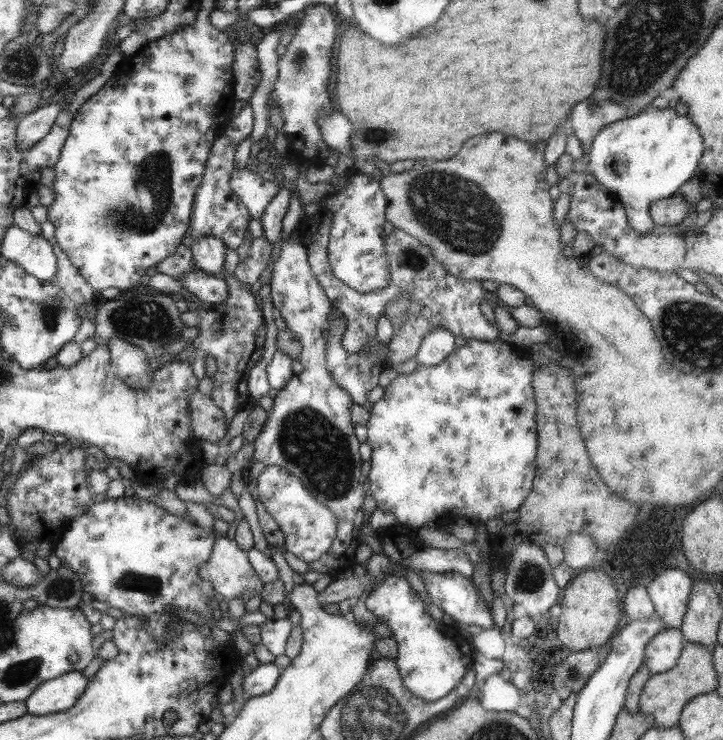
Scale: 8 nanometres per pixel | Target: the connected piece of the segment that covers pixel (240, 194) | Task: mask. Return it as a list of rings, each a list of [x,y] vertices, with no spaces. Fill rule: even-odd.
[[[233,167],[228,185],[247,208],[248,216],[260,219],[267,203],[277,194],[278,183],[275,180],[266,182],[259,174]]]

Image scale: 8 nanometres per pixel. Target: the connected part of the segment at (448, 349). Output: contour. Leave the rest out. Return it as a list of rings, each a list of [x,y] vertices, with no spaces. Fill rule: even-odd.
[[[435,329],[425,338],[421,339],[420,348],[415,355],[414,360],[417,365],[435,366],[443,359],[448,358],[452,354],[455,342],[453,341],[453,333],[447,329]]]

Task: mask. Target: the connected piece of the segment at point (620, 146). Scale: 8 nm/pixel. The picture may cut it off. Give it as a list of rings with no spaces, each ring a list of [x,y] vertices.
[[[651,107],[641,113],[636,112],[627,115],[624,119],[605,125],[593,137],[591,147],[587,151],[587,167],[593,172],[592,175],[599,185],[612,193],[624,205],[629,227],[635,229],[637,233],[643,234],[656,227],[652,217],[649,216],[649,204],[653,200],[663,200],[663,198],[671,198],[677,194],[679,186],[697,173],[702,154],[704,152],[701,136],[697,132],[697,128],[689,122],[687,116],[678,116],[674,108]]]

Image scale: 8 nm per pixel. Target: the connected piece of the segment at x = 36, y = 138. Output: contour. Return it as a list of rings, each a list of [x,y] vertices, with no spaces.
[[[61,99],[50,105],[39,107],[37,111],[25,116],[18,124],[17,130],[17,144],[20,150],[31,149],[43,140],[53,129],[61,109],[67,107],[67,104],[69,101]]]

